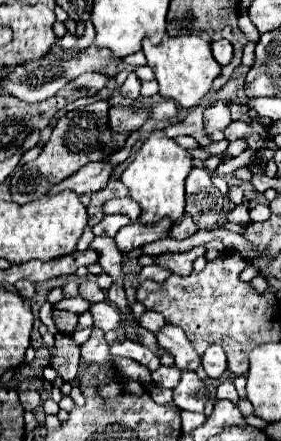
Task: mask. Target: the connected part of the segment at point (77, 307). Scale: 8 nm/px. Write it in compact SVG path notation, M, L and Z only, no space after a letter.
M77 295L77 297L73 297L73 299L63 299L63 301L59 301L59 303L55 305L55 309L65 309L65 311L71 311L71 313L81 315L81 313L85 313L85 311L89 309L89 303L87 303L85 299L81 299L81 295Z

